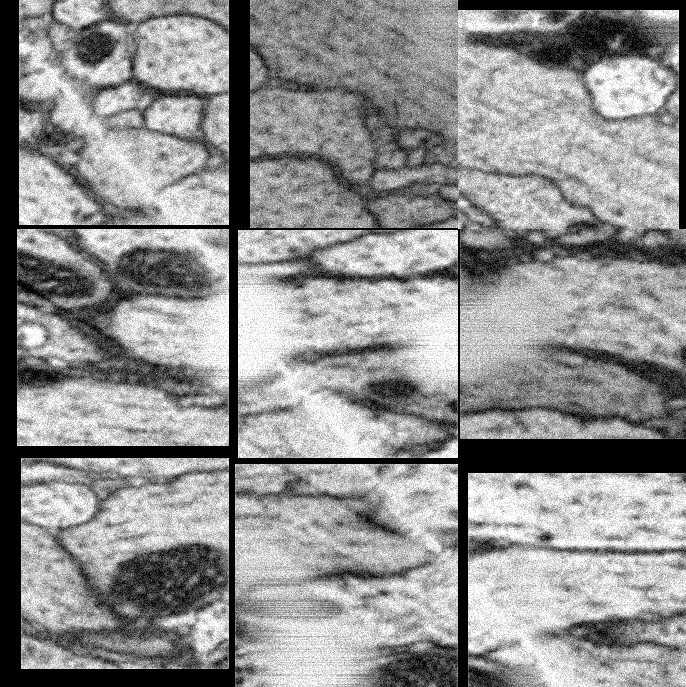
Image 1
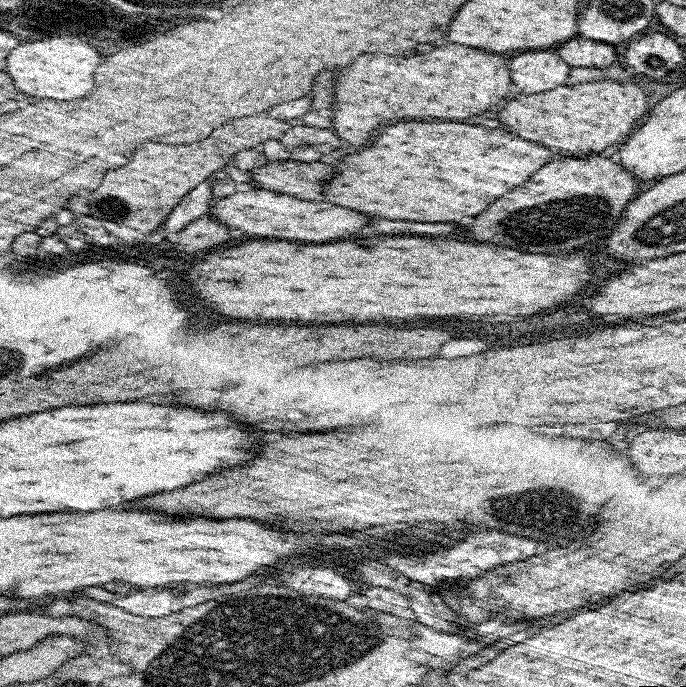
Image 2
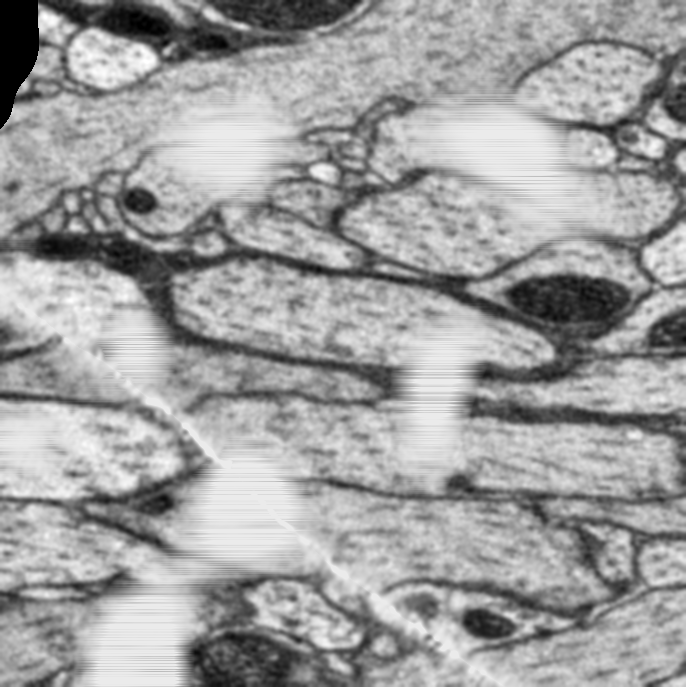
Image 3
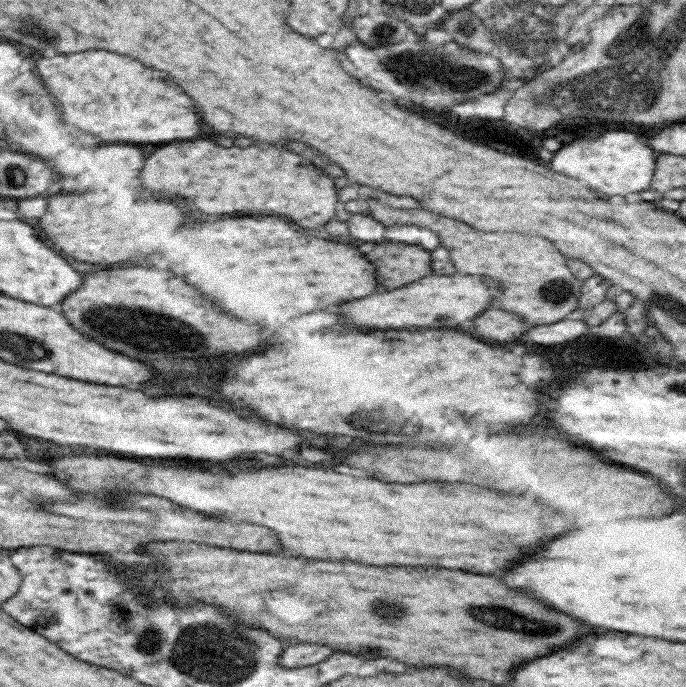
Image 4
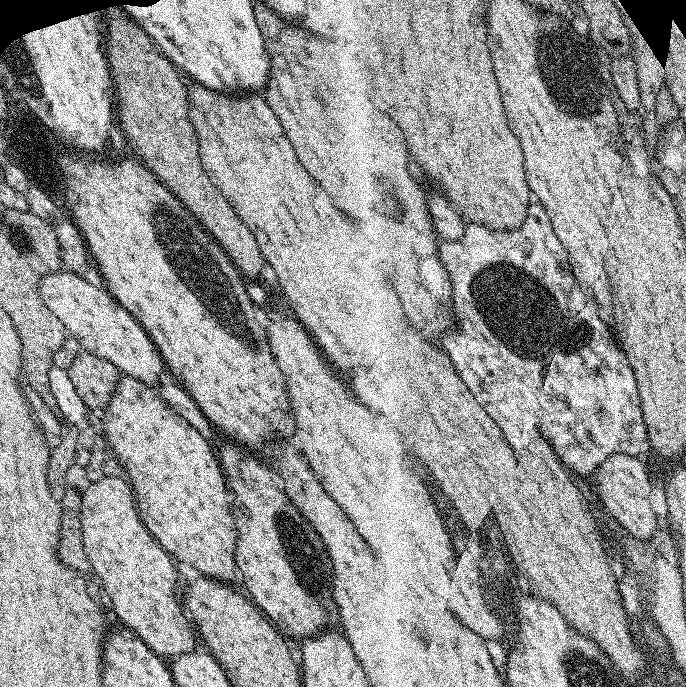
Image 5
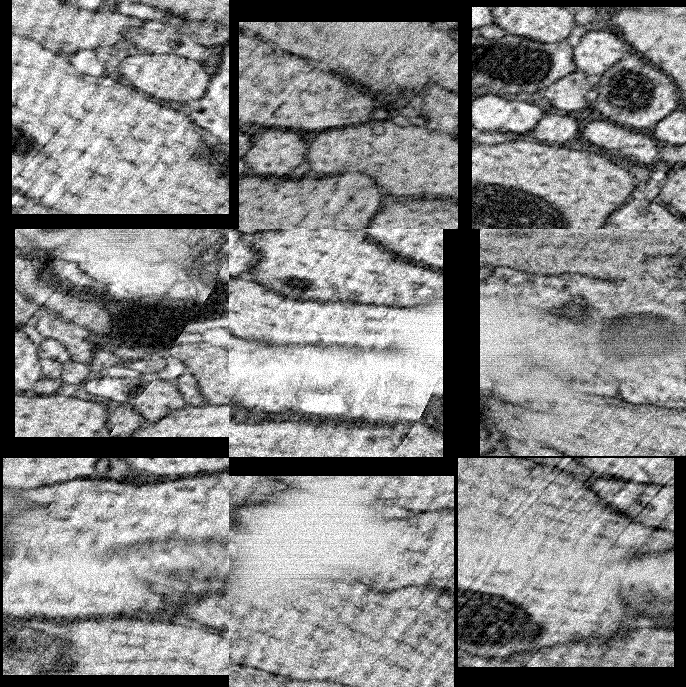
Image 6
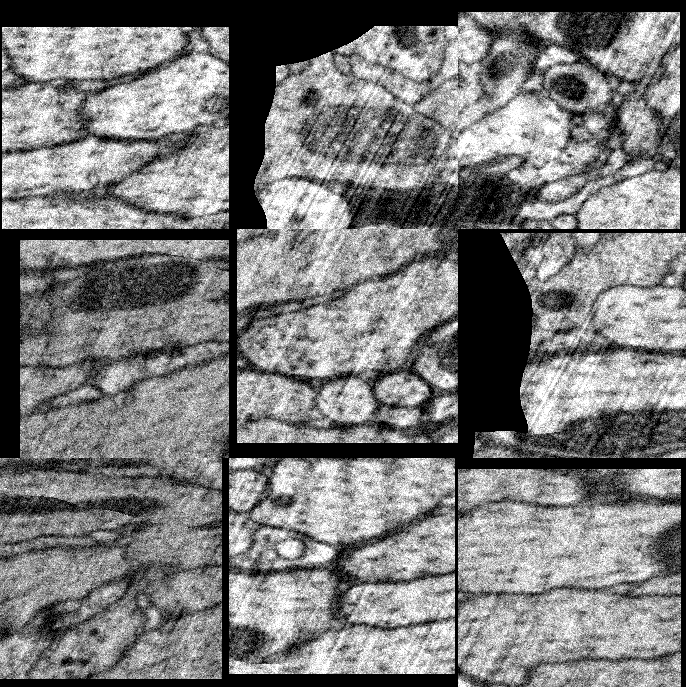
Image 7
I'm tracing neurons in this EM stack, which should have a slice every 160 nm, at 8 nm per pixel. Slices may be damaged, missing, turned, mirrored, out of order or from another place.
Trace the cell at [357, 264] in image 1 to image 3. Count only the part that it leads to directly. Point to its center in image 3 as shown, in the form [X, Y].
[262, 228]

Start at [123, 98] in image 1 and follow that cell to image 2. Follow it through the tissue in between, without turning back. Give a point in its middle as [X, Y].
[585, 54]

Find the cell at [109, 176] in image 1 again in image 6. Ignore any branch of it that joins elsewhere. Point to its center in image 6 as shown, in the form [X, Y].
[260, 211]

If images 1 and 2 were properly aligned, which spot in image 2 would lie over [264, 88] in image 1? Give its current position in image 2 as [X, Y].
[458, 50]

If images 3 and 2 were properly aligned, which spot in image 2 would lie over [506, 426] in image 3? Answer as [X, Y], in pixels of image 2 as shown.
[499, 358]

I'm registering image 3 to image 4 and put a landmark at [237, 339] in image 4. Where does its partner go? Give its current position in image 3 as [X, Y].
[451, 288]

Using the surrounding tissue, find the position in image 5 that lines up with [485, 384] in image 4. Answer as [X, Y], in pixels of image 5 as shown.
[153, 257]

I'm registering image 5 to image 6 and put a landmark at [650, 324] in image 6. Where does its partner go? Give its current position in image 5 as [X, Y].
[504, 314]

